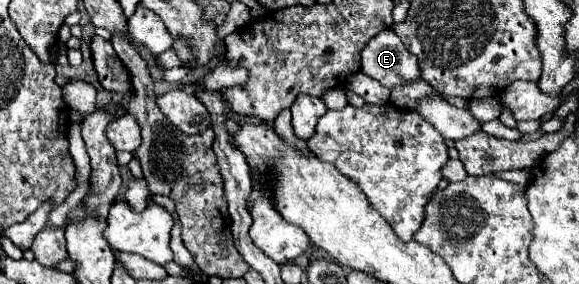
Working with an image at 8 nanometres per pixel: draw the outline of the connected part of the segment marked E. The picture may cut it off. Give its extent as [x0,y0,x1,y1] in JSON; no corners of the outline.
[361,28,421,90]

